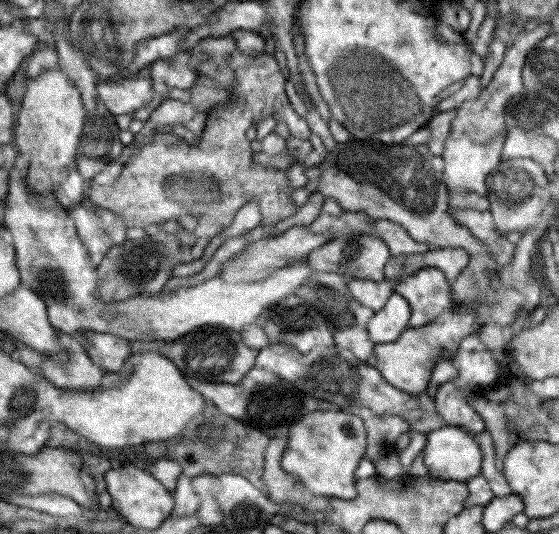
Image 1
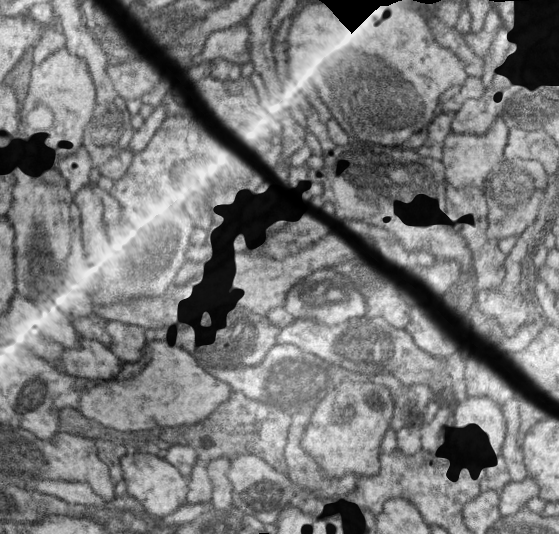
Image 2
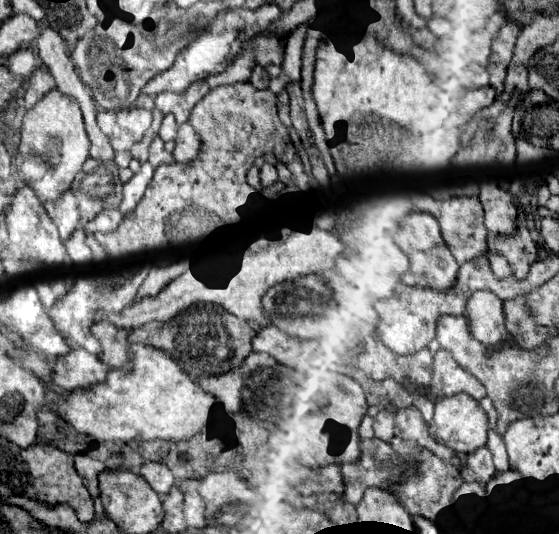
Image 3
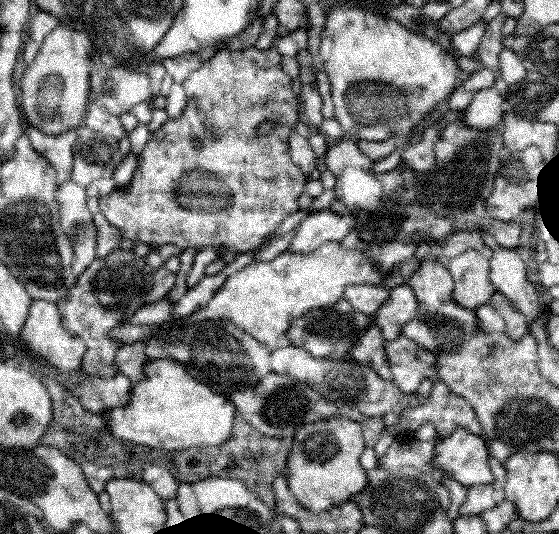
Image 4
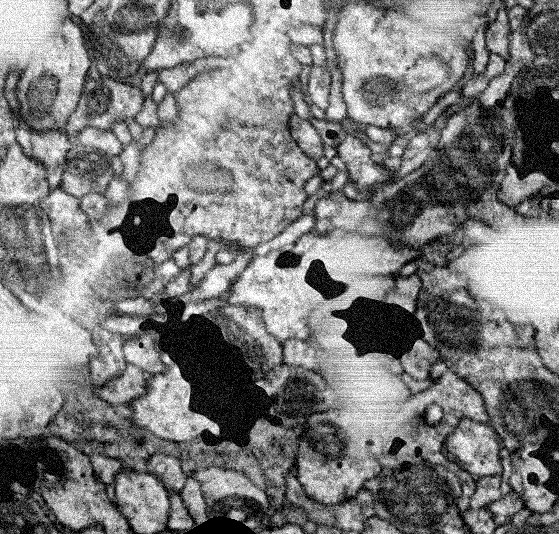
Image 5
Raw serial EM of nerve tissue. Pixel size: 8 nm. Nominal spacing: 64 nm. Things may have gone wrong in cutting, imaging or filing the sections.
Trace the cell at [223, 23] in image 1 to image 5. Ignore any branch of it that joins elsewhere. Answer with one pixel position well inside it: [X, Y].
[308, 8]

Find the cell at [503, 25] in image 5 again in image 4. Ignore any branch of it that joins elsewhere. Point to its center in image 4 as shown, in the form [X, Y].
[489, 51]

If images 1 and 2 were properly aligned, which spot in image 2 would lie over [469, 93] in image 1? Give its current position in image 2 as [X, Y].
[469, 95]

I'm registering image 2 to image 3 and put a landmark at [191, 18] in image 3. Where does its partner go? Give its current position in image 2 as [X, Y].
[163, 20]

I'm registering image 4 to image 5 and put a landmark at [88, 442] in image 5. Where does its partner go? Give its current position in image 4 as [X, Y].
[80, 453]

